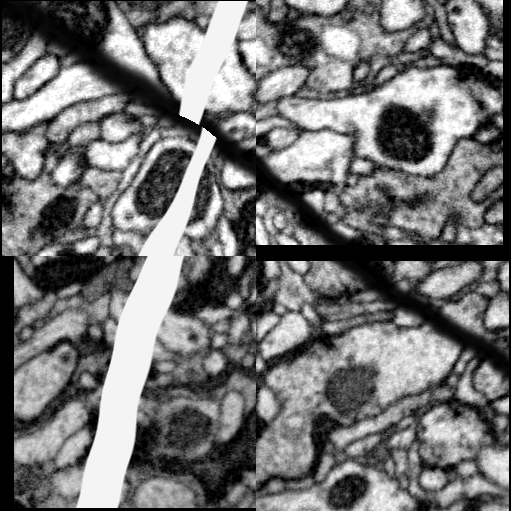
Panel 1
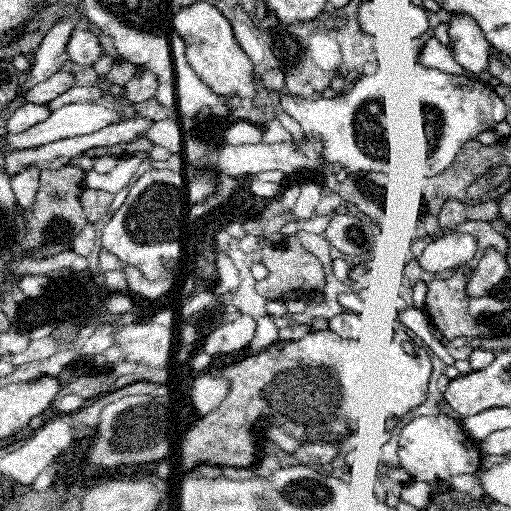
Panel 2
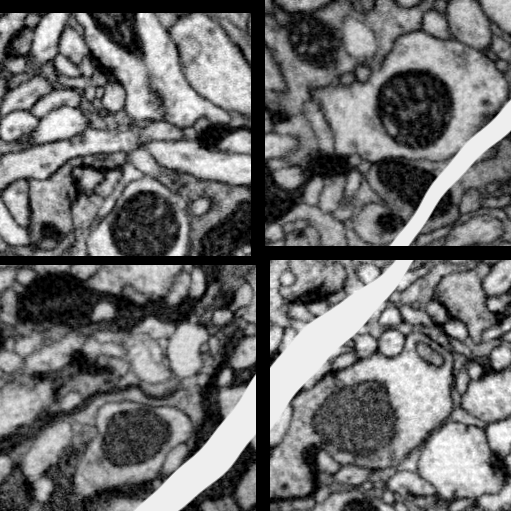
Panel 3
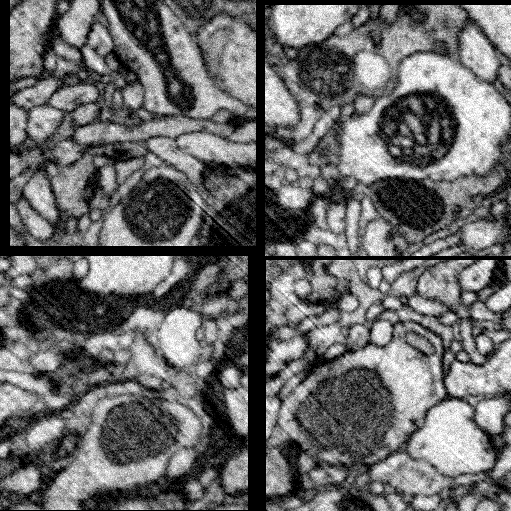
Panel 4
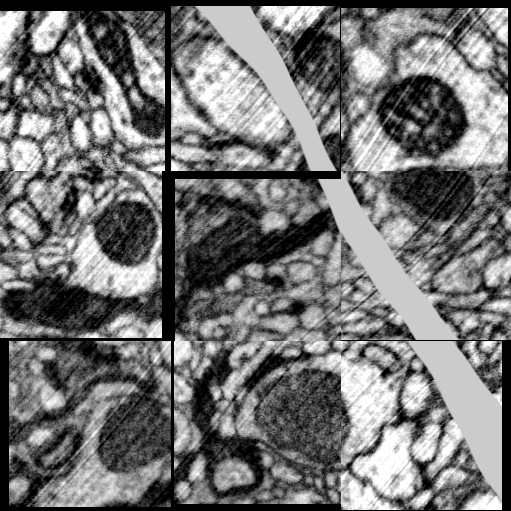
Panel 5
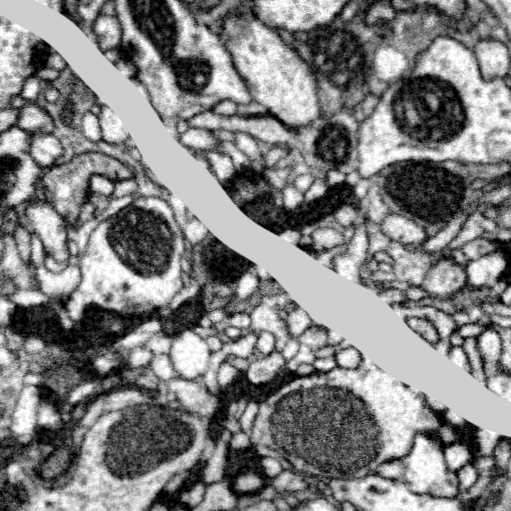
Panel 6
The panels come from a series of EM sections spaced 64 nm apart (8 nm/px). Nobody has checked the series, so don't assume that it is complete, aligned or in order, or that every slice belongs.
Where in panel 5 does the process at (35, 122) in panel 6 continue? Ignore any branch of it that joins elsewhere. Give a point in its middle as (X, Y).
(37, 124)

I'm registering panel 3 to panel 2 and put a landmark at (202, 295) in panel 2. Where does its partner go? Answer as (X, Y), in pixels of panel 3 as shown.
(220, 306)

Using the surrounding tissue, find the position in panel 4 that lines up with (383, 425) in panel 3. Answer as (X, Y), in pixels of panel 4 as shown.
(374, 413)

